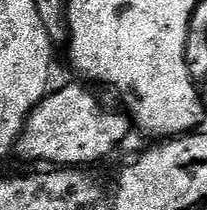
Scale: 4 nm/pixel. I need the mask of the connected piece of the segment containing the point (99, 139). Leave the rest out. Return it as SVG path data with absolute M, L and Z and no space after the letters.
M70 82L58 91L55 89L47 93L27 119L18 138L16 154L32 162L50 162L46 164L54 168L86 168L89 162L108 157L129 136L132 131L131 119L121 109L109 110L89 90L89 85L78 82Z

